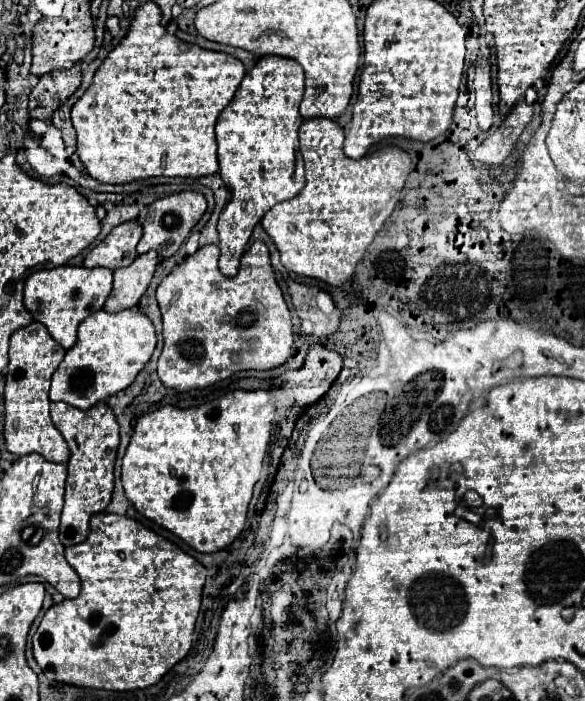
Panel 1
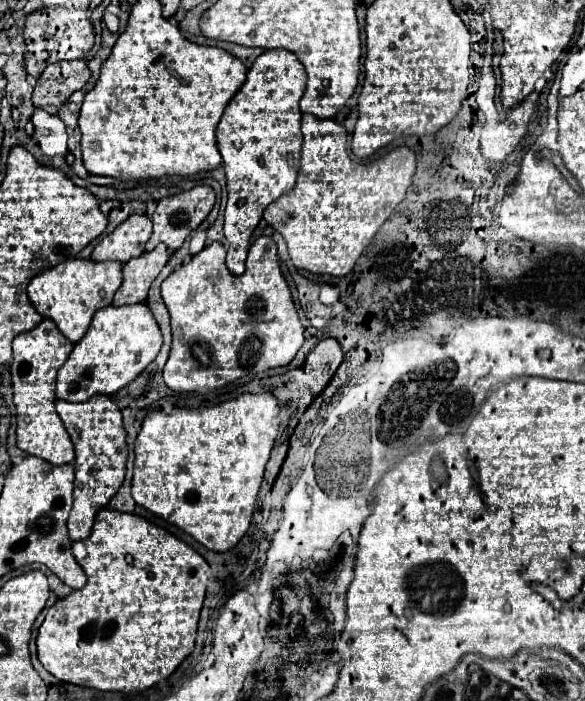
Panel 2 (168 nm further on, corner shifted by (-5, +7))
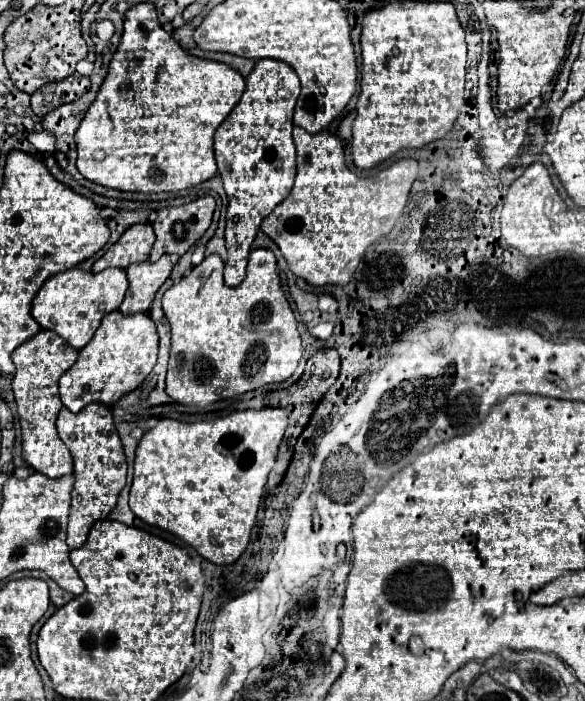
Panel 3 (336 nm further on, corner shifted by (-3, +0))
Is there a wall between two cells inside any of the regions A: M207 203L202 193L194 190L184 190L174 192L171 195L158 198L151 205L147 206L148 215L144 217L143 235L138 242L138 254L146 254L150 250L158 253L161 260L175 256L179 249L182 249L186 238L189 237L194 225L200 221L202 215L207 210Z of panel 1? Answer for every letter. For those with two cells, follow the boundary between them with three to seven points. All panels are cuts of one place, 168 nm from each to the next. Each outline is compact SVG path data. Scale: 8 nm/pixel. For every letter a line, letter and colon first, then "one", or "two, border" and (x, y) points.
A: one

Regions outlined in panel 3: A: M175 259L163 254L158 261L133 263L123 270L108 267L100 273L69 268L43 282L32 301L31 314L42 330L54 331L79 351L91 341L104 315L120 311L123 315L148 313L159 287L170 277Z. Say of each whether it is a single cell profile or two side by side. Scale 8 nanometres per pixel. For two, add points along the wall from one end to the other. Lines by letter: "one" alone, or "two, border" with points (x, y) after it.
A: two, border (125, 270), (127, 287), (118, 310)

